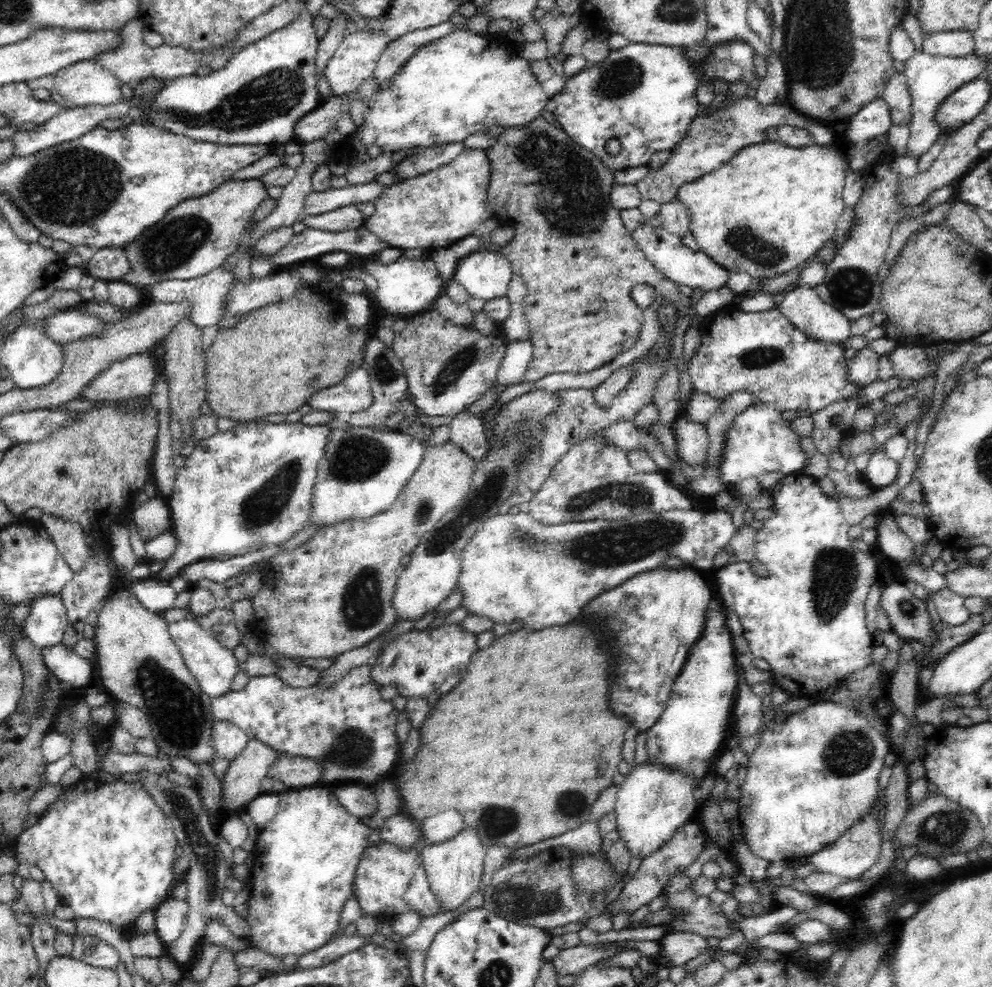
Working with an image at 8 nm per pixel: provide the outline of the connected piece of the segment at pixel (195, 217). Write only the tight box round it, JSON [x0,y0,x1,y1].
[122,179,268,288]

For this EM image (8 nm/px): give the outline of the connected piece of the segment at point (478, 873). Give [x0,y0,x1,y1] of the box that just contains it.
[422,828,486,912]

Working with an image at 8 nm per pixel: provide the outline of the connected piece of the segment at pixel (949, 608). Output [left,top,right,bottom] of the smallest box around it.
[931,588,970,627]

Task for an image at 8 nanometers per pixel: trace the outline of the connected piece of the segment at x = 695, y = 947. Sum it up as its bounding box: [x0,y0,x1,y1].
[659,932,719,967]

